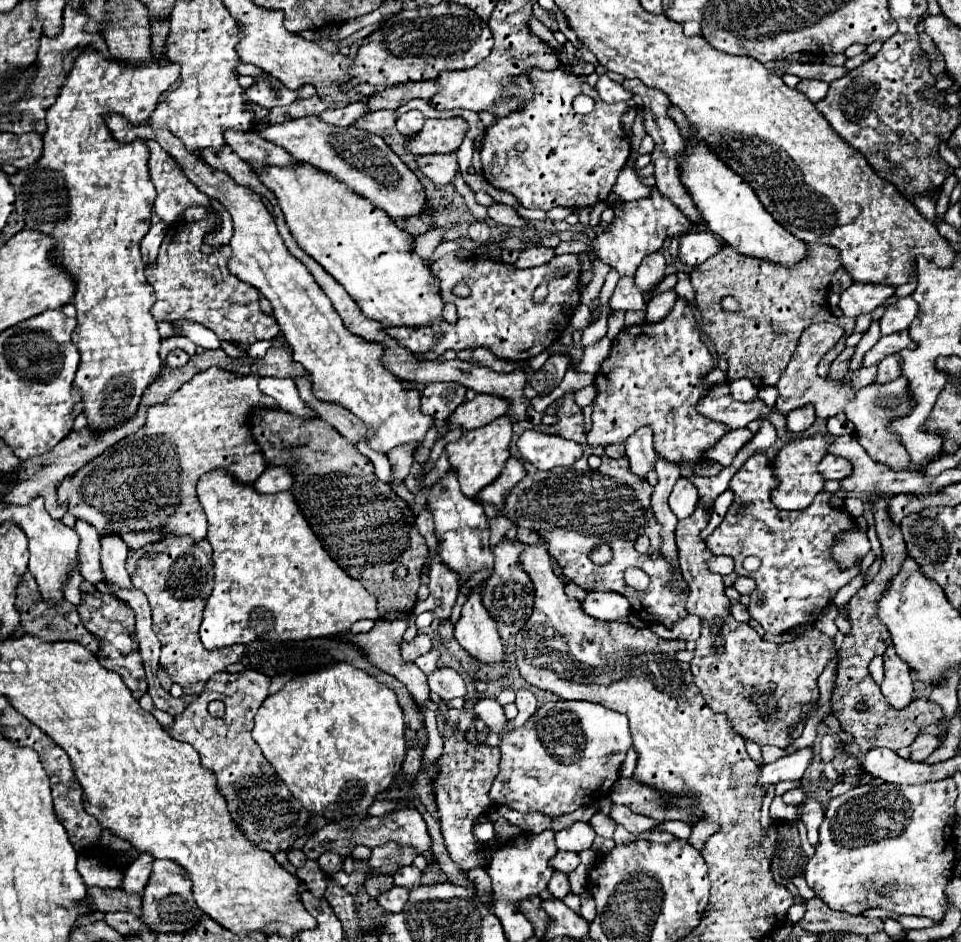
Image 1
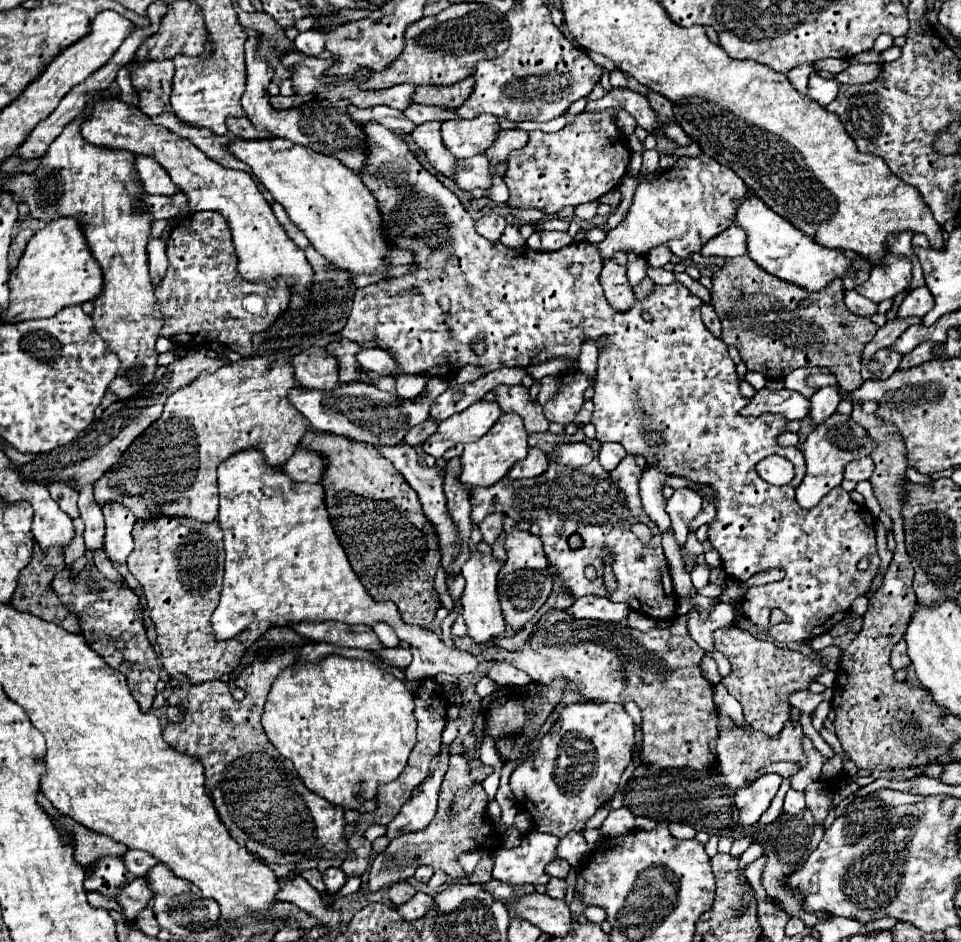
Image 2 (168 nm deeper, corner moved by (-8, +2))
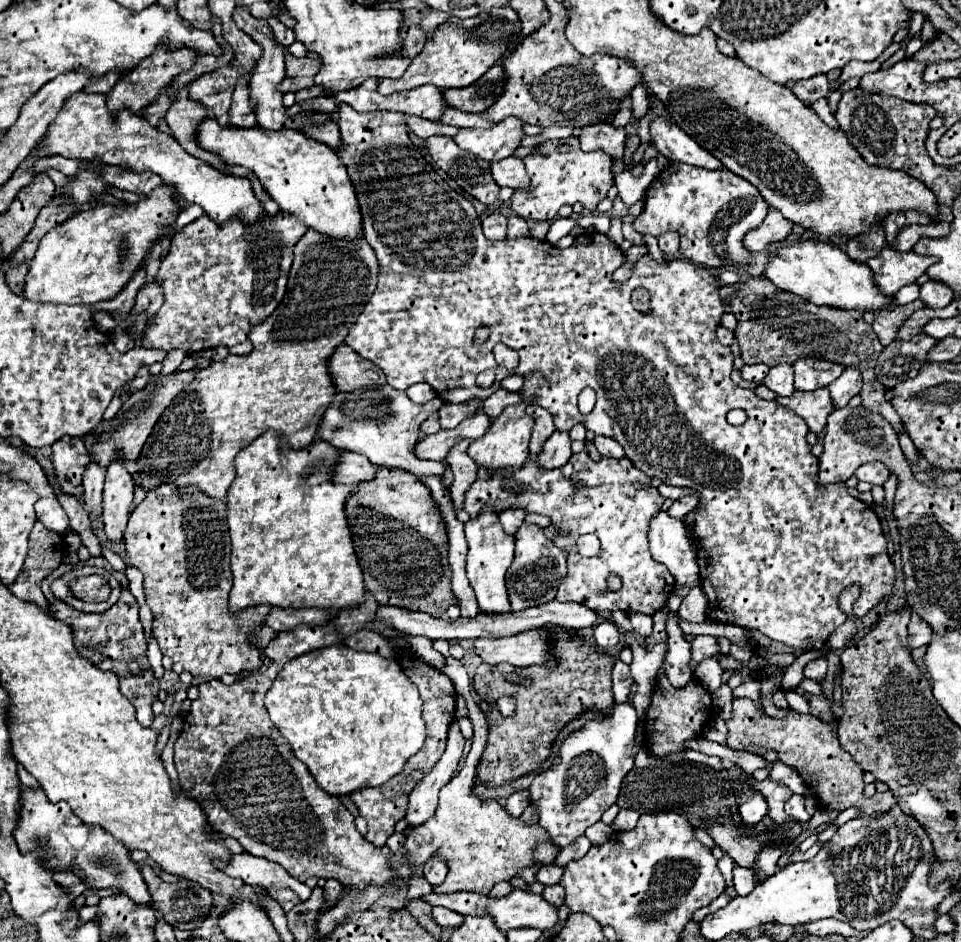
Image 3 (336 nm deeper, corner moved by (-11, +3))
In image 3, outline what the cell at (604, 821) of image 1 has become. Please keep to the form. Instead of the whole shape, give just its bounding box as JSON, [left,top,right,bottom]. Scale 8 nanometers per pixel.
[615,810,639,830]

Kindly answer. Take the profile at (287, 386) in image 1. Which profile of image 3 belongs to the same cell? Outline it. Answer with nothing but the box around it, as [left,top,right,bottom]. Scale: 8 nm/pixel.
[317,384,443,478]

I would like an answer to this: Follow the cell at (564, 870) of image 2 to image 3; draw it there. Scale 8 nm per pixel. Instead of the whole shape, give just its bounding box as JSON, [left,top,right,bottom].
[535,864,563,886]

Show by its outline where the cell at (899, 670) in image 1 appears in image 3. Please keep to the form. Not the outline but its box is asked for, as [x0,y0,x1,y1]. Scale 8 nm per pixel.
[909,612,933,648]

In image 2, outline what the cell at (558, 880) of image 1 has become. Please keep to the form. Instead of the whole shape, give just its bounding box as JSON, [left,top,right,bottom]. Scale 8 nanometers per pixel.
[546,879,566,899]

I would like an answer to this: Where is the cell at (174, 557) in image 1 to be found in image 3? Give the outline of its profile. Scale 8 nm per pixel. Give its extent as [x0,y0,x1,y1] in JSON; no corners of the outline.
[125,484,269,678]

